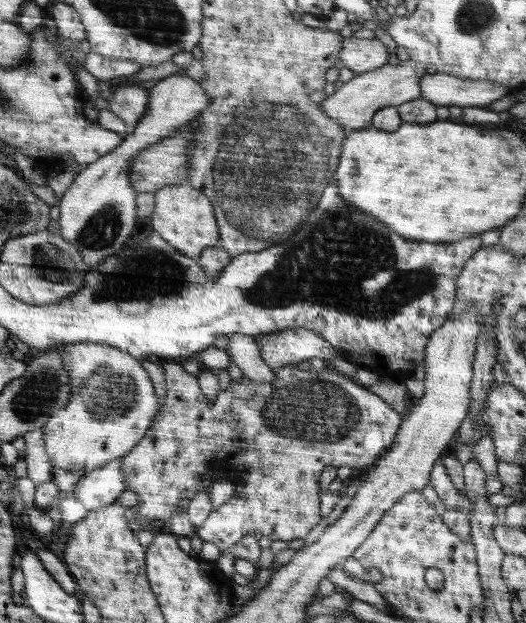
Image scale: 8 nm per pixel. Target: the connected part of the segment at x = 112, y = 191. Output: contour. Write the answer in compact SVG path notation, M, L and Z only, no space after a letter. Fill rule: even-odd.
M173 74L150 89L148 111L136 128L111 154L81 167L59 203L60 234L80 252L89 266L105 261L125 248L137 220L137 191L129 181L129 162L144 149L172 135L182 125L200 117L210 100L200 83L186 74Z

